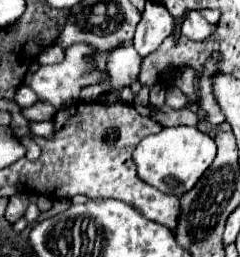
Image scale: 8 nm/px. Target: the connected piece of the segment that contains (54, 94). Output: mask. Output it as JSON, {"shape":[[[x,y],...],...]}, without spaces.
{"shape":[[[78,43],[76,47],[68,47],[66,49],[66,59],[58,65],[40,65],[38,71],[28,73],[24,77],[24,85],[28,85],[40,101],[46,101],[50,105],[54,105],[56,109],[64,109],[68,105],[74,105],[74,101],[78,101],[80,97],[80,89],[86,85],[94,85],[100,81],[100,75],[106,73],[106,57],[98,57],[96,55],[96,67],[86,63],[84,57],[86,55],[96,55],[96,51],[84,43]]]}

